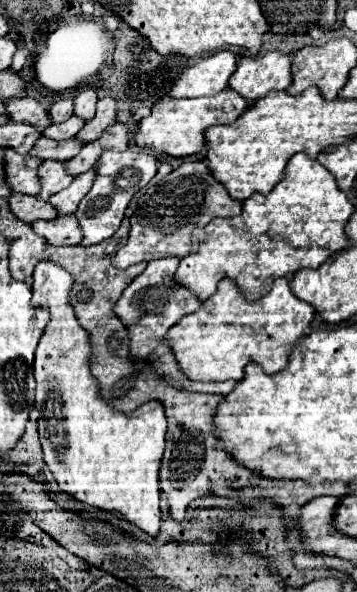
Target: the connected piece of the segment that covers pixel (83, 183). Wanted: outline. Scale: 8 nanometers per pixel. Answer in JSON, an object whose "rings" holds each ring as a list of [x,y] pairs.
{"rings":[[[89,169],[87,173],[81,173],[79,177],[75,177],[75,181],[69,187],[55,193],[55,197],[49,199],[49,203],[55,205],[59,213],[75,213],[79,201],[87,195],[93,181],[95,181],[95,169]]]}

